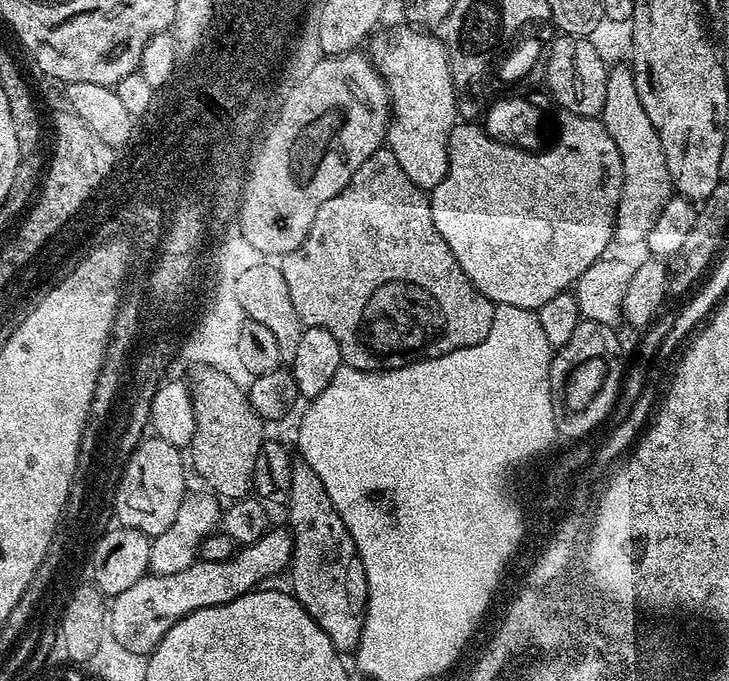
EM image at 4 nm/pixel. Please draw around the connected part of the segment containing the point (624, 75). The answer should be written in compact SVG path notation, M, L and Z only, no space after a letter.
M616 66L609 71L602 123L610 138L614 138L614 146L618 146L622 154L624 181L616 211L615 243L643 245L674 189L666 170L666 154L662 154L662 142L650 118L646 118L646 110L638 98L631 67Z

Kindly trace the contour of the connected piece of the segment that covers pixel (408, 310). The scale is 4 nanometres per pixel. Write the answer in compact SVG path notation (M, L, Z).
M382 146L370 158L354 170L354 178L339 192L330 198L330 202L322 202L318 206L318 214L314 214L314 222L306 234L304 241L292 252L279 257L278 266L282 270L282 278L286 278L286 287L290 290L290 302L294 302L294 310L298 310L298 318L309 328L330 330L334 334L334 342L338 342L341 361L349 368L357 368L360 372L387 372L389 368L400 368L413 364L415 360L427 360L433 356L445 356L454 350L462 350L482 342L486 334L490 334L490 322L494 322L496 305L483 296L466 278L462 266L454 258L450 246L446 246L446 238L438 234L438 226L434 226L434 214L429 193L419 188L411 178L398 166L398 158L387 146Z

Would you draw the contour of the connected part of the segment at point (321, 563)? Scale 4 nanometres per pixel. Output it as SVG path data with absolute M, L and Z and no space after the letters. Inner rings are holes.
M303 462L291 465L286 506L286 527L292 533L290 591L310 614L310 618L314 618L326 638L330 638L336 651L341 654L351 653L358 646L364 629L368 583L350 538L350 530L346 530L346 522L342 522L338 510L334 510L334 502L330 502L330 494L326 494L322 480Z

